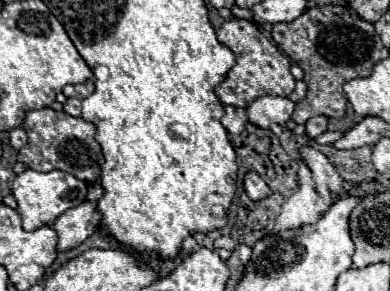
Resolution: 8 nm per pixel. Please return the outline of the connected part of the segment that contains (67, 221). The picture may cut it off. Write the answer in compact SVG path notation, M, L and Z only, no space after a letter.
M83 202L77 208L63 212L51 226L57 232L57 250L73 250L85 238L89 238L101 222L101 214L97 214L93 202Z

